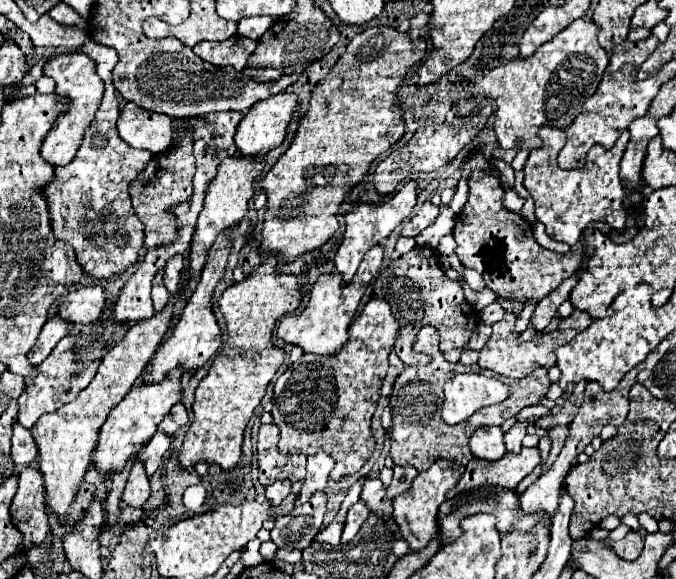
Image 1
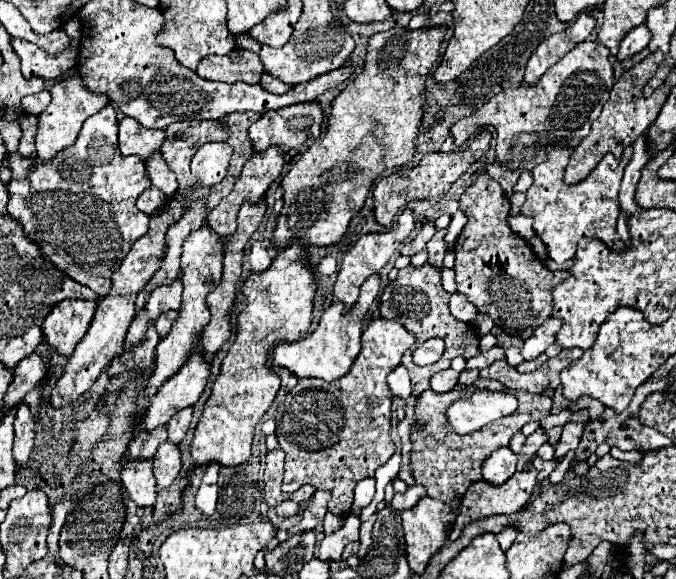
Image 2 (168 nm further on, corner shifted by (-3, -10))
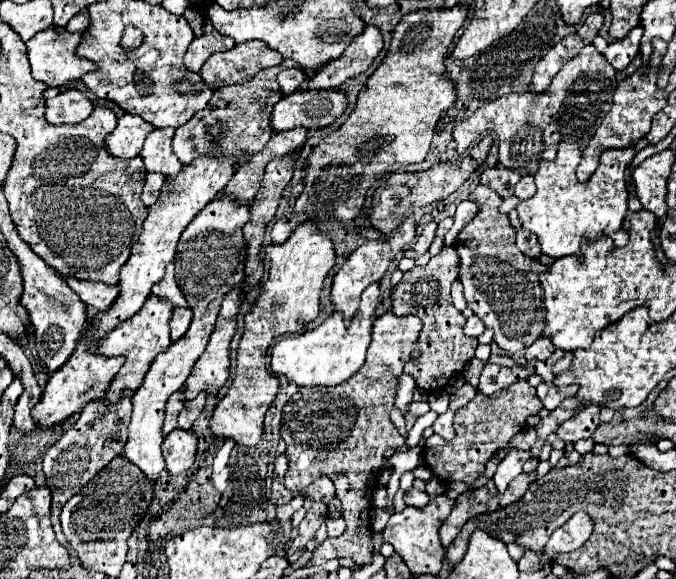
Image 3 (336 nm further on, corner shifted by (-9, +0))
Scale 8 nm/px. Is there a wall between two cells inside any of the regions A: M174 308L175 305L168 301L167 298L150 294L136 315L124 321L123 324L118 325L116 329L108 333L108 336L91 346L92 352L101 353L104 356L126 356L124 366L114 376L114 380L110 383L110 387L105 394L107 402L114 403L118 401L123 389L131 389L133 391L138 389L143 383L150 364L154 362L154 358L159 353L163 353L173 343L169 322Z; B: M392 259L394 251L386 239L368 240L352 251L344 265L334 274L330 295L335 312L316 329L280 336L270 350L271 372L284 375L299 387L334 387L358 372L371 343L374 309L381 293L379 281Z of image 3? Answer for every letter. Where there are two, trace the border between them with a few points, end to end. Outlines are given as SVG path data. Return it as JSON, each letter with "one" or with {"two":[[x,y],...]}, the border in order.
{"A":"one","B":{"two":[[378,282],[371,282],[363,289],[358,308],[348,321],[339,311],[335,311]]}}

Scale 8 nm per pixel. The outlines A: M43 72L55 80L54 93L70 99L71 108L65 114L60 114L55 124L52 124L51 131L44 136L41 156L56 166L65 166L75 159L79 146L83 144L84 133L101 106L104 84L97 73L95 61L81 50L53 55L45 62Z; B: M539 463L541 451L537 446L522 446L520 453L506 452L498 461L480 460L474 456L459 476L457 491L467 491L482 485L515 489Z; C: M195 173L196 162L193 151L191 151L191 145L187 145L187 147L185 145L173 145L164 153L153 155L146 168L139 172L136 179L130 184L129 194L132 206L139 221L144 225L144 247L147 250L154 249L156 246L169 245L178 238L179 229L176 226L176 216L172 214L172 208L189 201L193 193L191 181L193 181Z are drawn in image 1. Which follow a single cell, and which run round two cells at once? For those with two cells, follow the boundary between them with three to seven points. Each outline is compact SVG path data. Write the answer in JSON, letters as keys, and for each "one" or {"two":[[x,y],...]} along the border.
{"A":"one","B":"one","C":"one"}

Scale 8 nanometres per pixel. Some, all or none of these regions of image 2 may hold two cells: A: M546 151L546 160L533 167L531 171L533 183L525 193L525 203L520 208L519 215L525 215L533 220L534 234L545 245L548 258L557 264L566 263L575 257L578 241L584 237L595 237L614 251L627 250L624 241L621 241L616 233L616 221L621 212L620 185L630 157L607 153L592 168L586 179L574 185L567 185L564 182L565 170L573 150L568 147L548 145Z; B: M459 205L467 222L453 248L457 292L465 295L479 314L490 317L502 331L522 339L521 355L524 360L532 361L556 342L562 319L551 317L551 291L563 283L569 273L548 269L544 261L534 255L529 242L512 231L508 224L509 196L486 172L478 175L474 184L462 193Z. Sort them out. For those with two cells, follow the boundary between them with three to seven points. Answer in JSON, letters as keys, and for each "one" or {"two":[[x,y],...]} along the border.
{"A":"one","B":{"two":[[550,317],[536,329],[524,341]]}}

